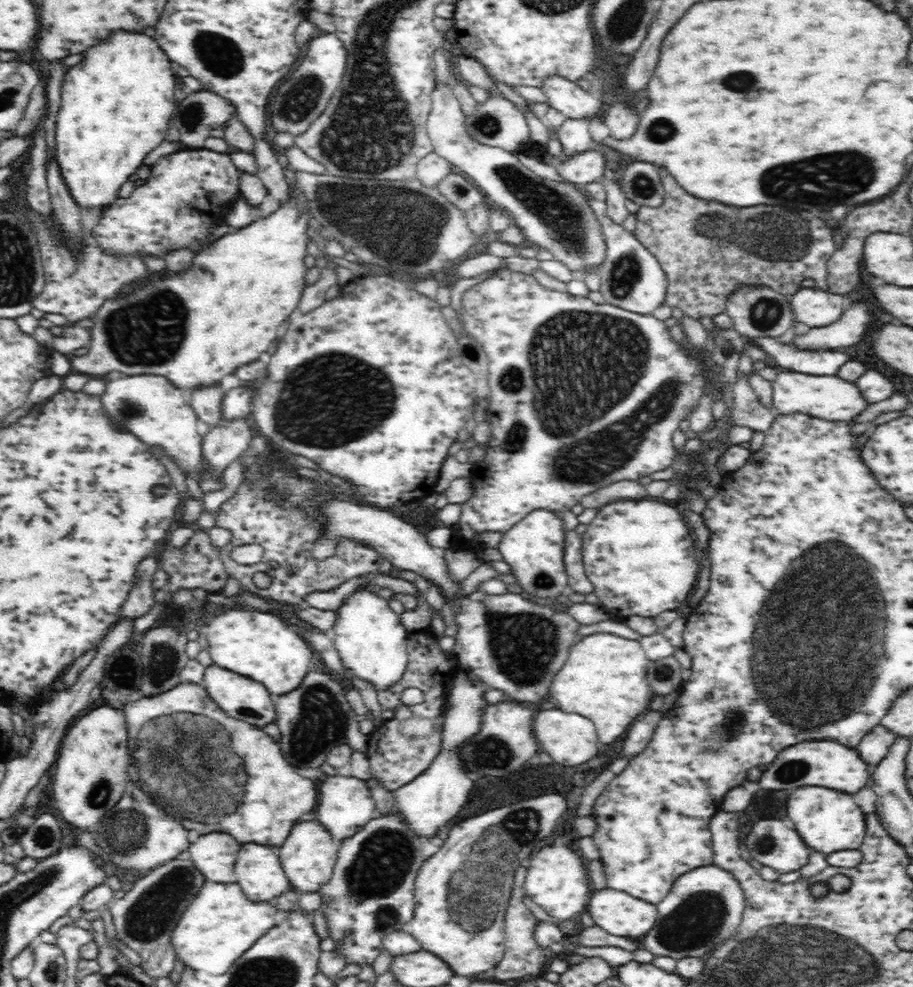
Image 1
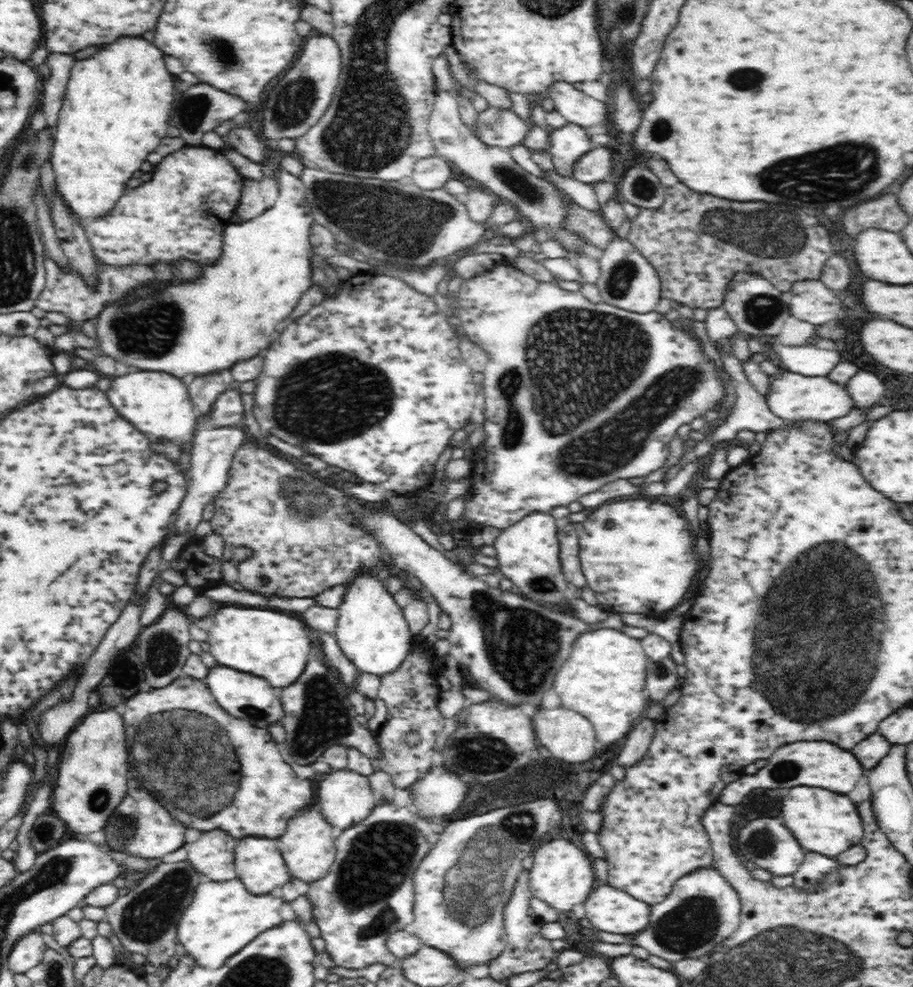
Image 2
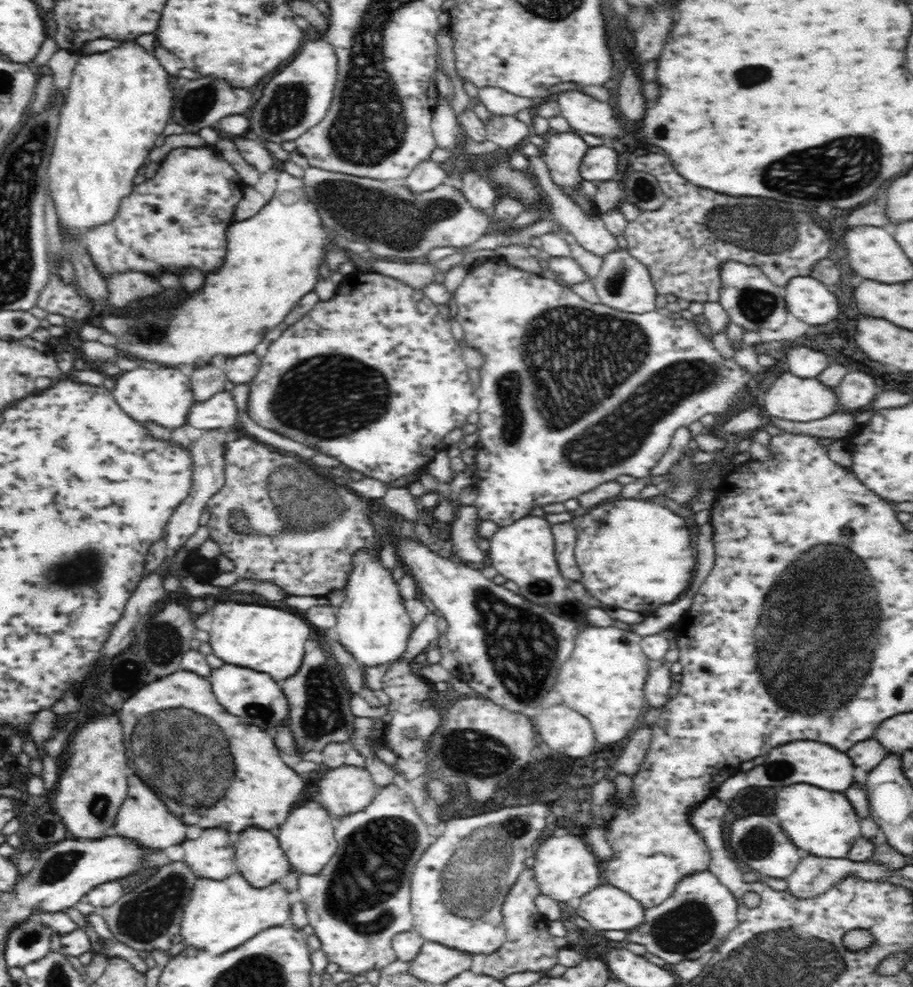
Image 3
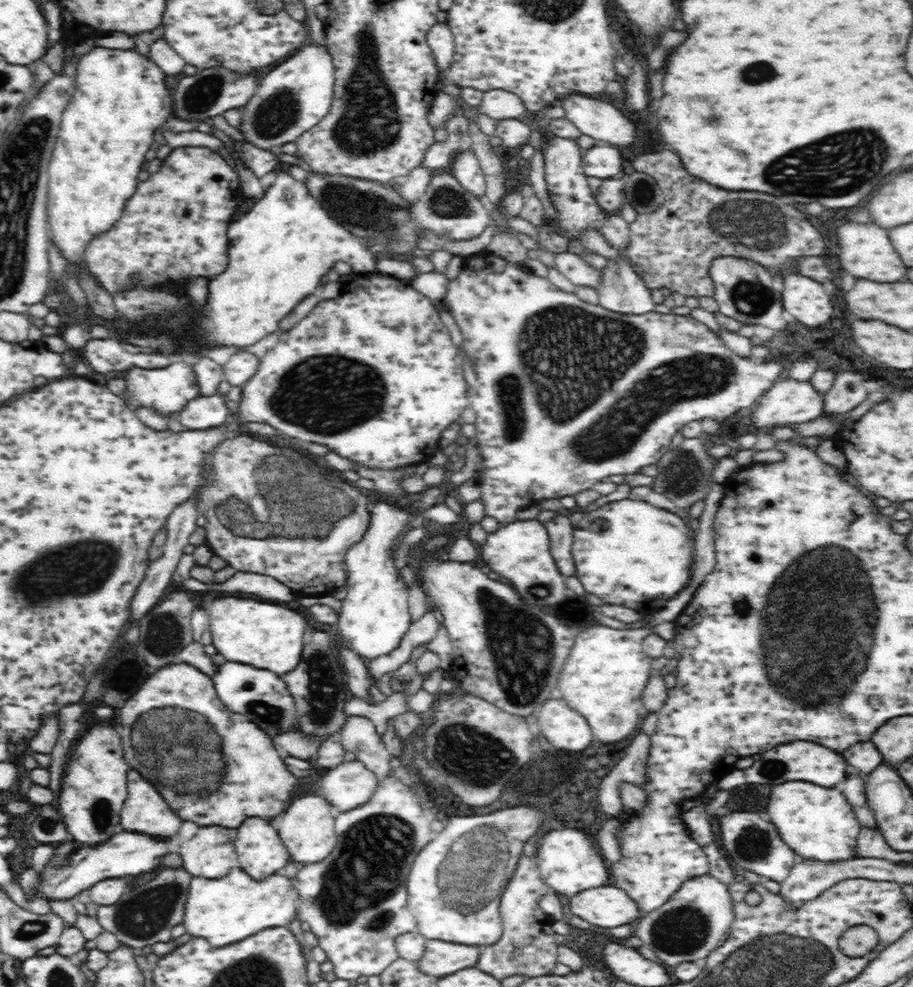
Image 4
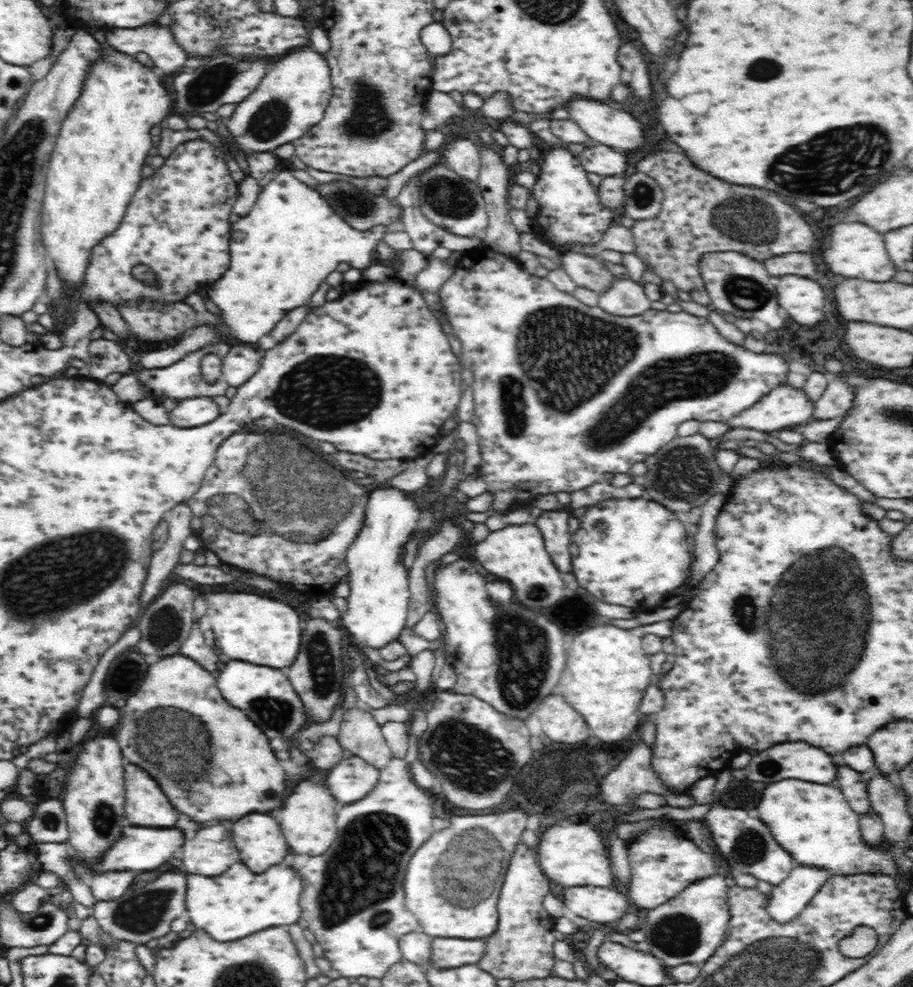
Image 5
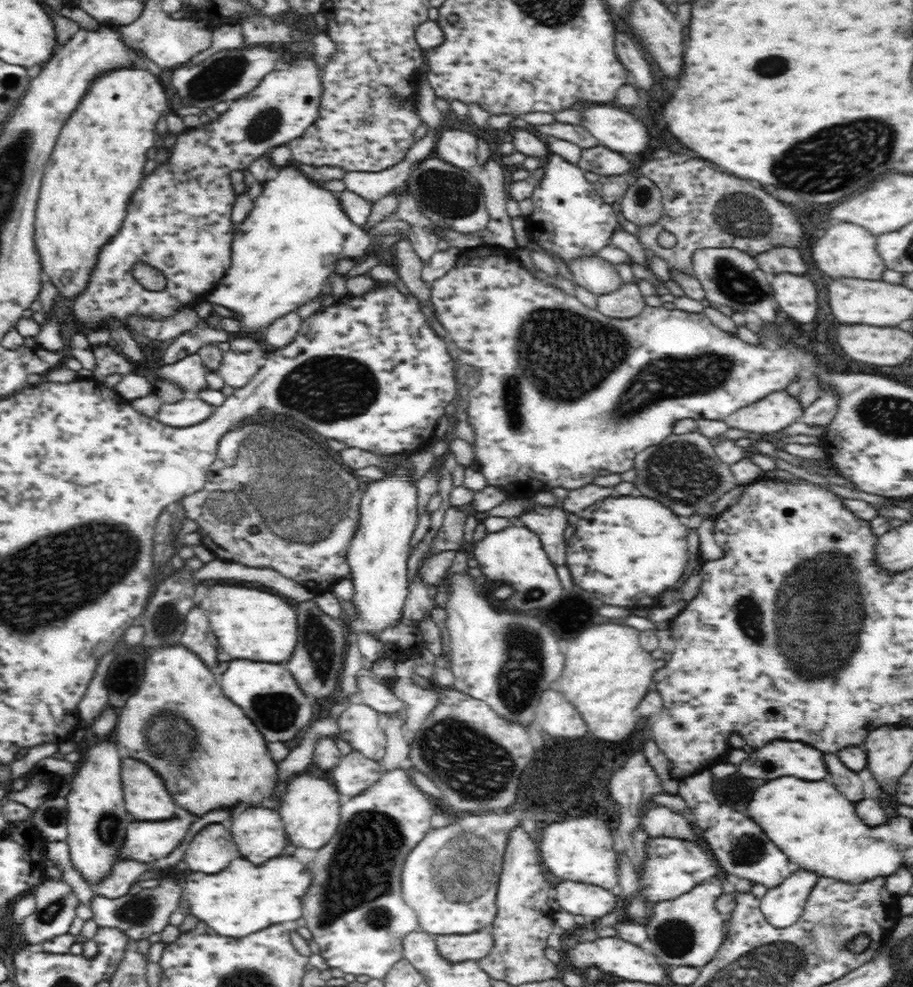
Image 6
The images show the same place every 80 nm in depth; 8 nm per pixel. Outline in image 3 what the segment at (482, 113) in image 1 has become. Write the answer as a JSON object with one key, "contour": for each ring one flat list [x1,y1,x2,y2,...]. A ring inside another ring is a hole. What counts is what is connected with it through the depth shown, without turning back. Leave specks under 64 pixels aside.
{"contour":[[491,114,483,122,485,140,498,144,500,148,521,147,525,138,531,133,532,127,520,122,517,116,497,116]]}

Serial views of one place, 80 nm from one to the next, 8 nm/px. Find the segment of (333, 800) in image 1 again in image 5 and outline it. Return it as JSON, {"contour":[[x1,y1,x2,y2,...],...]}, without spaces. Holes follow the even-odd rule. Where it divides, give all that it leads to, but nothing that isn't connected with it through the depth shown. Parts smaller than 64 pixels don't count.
{"contour":[[352,756,322,773,320,781,334,801,341,806,352,805,366,799,379,780,379,770]]}

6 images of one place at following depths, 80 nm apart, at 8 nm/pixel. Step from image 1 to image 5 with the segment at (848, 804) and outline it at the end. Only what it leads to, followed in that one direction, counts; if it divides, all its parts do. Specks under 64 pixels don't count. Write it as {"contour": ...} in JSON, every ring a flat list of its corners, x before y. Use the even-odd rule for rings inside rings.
{"contour":[[784,780,776,786,768,786,764,798,760,802,761,820,764,820,771,829,776,841,784,844,784,849,792,853,796,865,818,866,832,870,832,873,842,878,863,877,856,874,856,870,872,870,882,868,886,874,894,876,894,864,886,862,892,860,884,854,876,852,889,852,882,848,868,848,860,838,858,814,852,812,844,794,826,784,806,784,804,780]]}

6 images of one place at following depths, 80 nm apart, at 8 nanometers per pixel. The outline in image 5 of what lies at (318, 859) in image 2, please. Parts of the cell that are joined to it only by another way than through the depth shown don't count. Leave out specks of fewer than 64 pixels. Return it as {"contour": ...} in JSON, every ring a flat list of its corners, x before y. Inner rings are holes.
{"contour":[[320,778,314,780,318,782,302,782,300,786,295,786,285,804,271,813,274,821,278,822,289,851,298,856,322,856,337,838,336,813,339,805,323,786]]}

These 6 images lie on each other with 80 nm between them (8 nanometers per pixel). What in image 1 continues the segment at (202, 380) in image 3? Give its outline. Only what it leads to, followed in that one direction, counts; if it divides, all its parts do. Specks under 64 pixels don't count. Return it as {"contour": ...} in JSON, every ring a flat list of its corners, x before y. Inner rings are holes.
{"contour":[[220,385,213,388,201,389,187,395,187,399,194,409,198,420,202,420,208,426,220,426,224,420,224,411,222,411,222,400,225,394]]}

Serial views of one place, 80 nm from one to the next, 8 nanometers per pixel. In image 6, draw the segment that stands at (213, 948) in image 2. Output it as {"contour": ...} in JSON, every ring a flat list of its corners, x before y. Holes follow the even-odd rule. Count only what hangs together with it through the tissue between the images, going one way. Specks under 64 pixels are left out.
{"contour":[[282,855,263,867,254,867,241,857,216,875,194,873,185,878,183,896,190,914,223,939,240,939,274,924,294,924,302,918,301,898,310,885,310,876,299,859]]}

